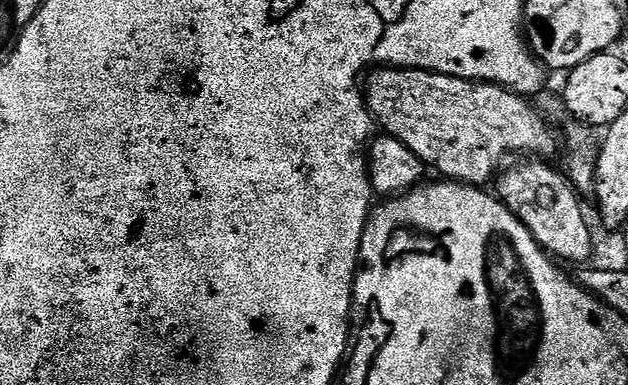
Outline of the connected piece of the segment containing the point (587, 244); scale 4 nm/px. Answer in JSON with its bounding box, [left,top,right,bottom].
[496,157,593,264]

